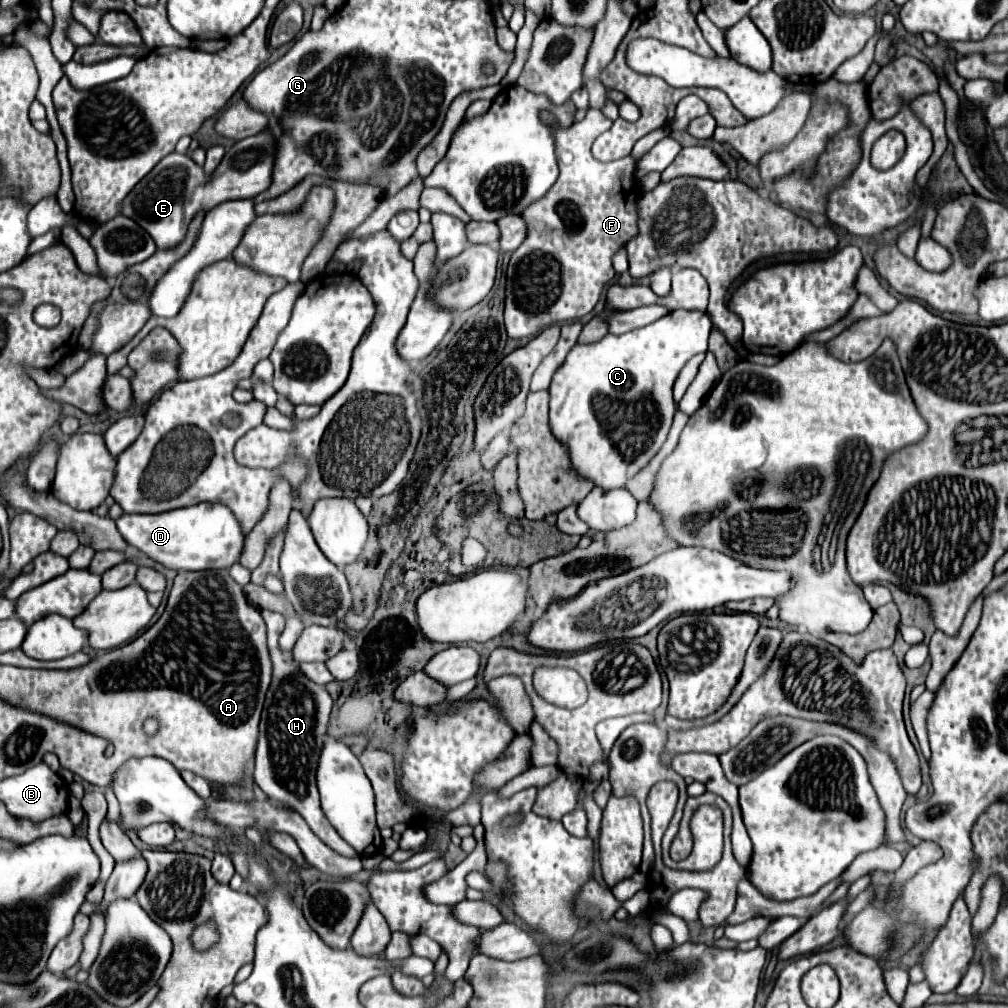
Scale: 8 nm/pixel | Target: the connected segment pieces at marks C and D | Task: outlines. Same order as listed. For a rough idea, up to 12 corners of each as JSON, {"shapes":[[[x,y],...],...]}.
{"shapes":[[[706,312],[574,344],[548,392],[578,476],[624,488],[664,444]],[[210,502],[124,514],[128,544],[172,570],[230,568],[244,542]]]}

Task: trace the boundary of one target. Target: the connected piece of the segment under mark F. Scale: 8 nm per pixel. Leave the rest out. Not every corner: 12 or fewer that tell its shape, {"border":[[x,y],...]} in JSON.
{"border":[[612,122],[552,128],[560,176],[522,212],[510,338],[580,320],[638,232],[636,160]]}

